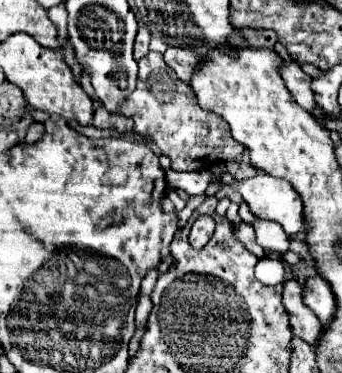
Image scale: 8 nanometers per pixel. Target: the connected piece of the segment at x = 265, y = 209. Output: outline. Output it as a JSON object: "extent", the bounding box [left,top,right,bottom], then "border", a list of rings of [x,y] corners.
{"extent":[223,173,305,237],"border":[[[259,173],[259,175],[255,175],[253,179],[235,181],[231,175],[225,175],[225,177],[223,177],[223,183],[233,185],[233,187],[243,195],[243,199],[245,199],[247,205],[249,205],[249,211],[251,211],[255,217],[279,223],[289,237],[301,233],[301,231],[305,229],[305,227],[303,227],[303,203],[301,203],[301,199],[299,199],[297,191],[295,191],[285,179],[277,179],[277,177]]]}

